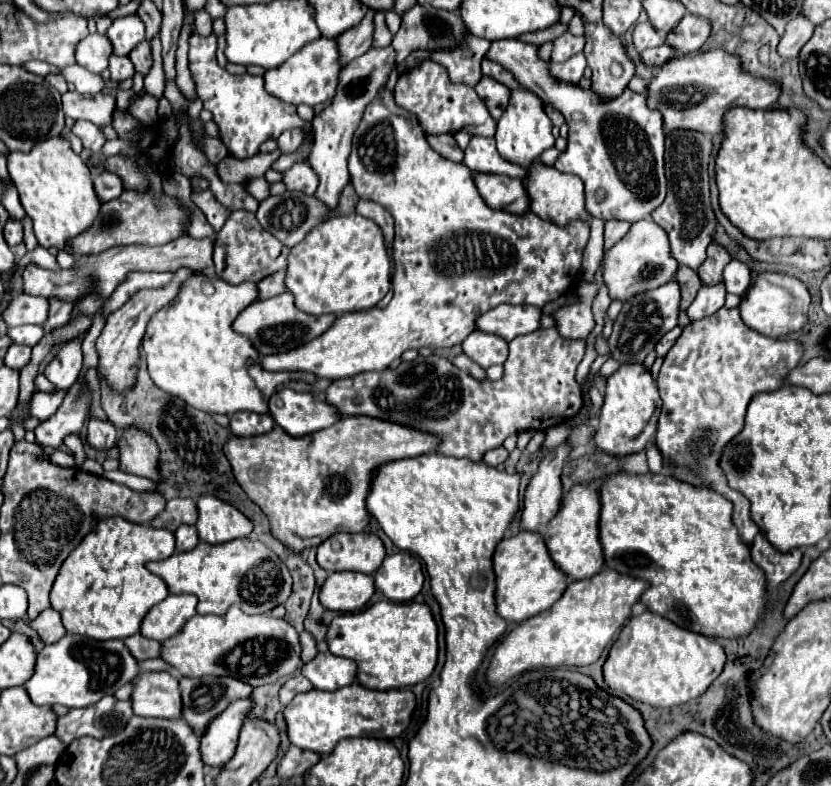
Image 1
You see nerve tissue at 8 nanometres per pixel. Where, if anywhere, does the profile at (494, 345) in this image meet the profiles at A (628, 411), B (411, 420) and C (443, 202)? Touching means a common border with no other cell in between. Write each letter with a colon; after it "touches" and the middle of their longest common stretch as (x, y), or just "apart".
A: apart
B: touches (508, 352)
C: touches (468, 335)

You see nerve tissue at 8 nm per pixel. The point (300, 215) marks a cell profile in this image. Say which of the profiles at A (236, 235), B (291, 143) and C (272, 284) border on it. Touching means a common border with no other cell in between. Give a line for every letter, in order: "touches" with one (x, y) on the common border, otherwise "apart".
A: touches (270, 233)
B: apart
C: apart

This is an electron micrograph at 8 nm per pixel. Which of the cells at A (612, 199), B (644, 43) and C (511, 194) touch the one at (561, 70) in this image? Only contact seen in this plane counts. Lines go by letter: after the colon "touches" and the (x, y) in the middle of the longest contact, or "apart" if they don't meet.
A: touches (555, 78)
B: apart
C: apart

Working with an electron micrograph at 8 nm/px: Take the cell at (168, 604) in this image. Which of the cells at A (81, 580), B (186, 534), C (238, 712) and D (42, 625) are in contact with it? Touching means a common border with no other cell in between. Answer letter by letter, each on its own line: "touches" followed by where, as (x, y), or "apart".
A: touches (150, 608)
B: apart
C: apart
D: apart

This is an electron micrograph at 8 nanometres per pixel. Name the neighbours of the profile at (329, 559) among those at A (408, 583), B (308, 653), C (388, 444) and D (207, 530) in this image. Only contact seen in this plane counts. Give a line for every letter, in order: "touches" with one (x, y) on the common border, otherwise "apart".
A: touches (379, 566)
B: apart
C: touches (339, 532)
D: apart

